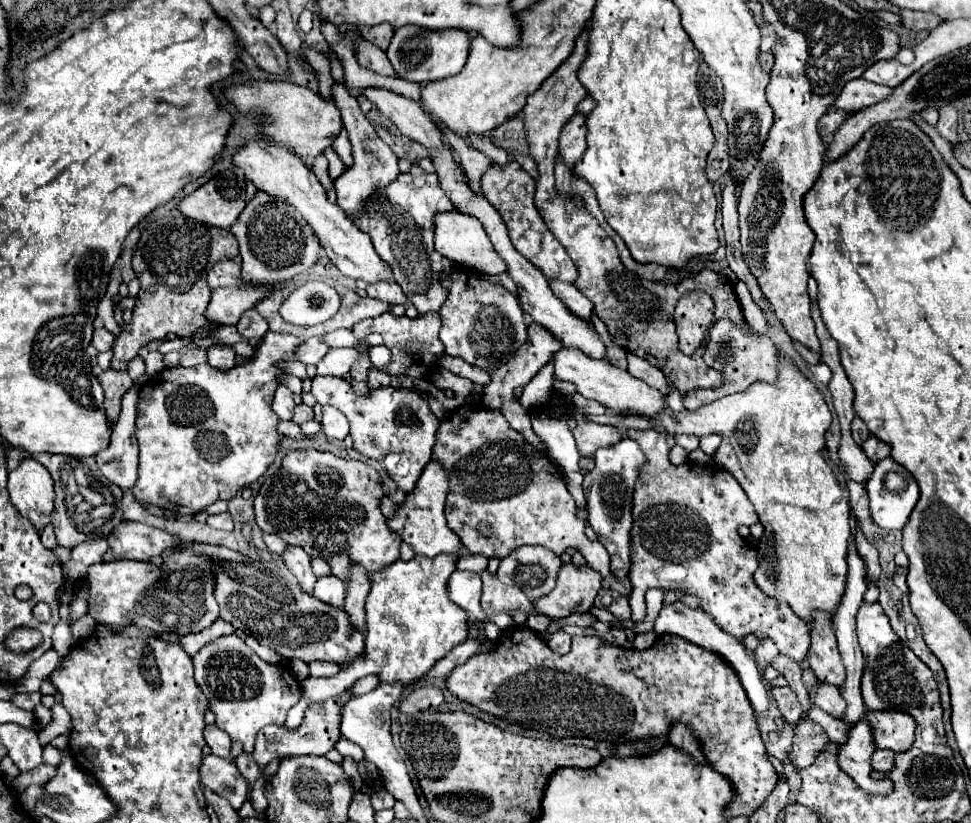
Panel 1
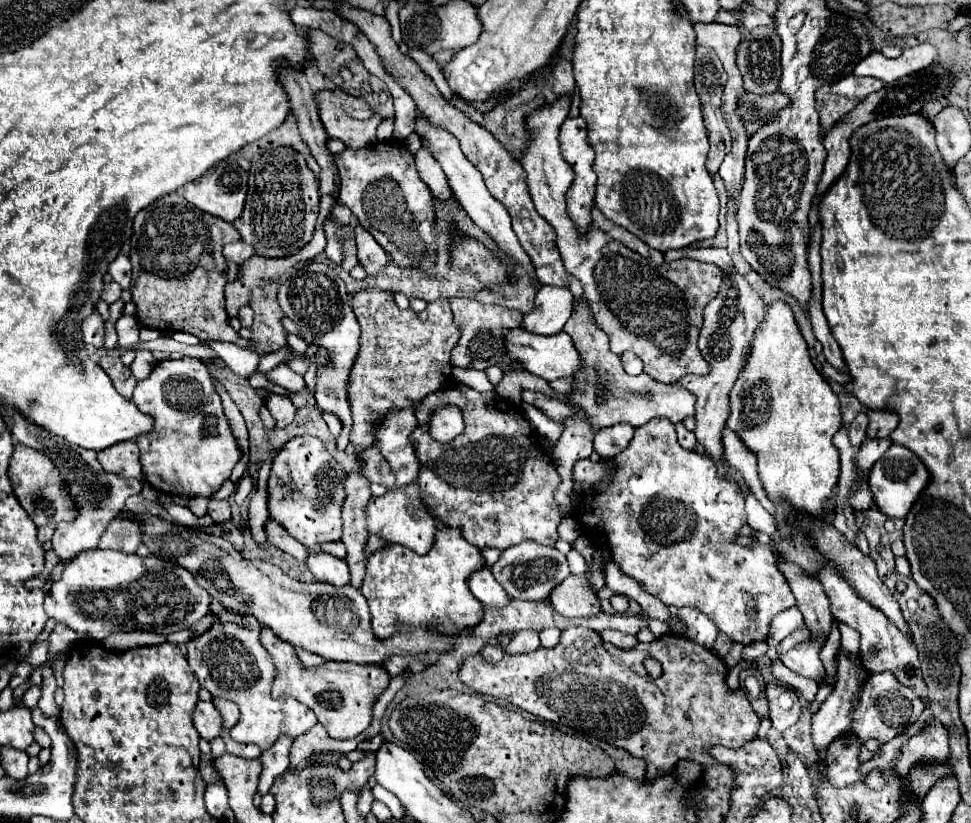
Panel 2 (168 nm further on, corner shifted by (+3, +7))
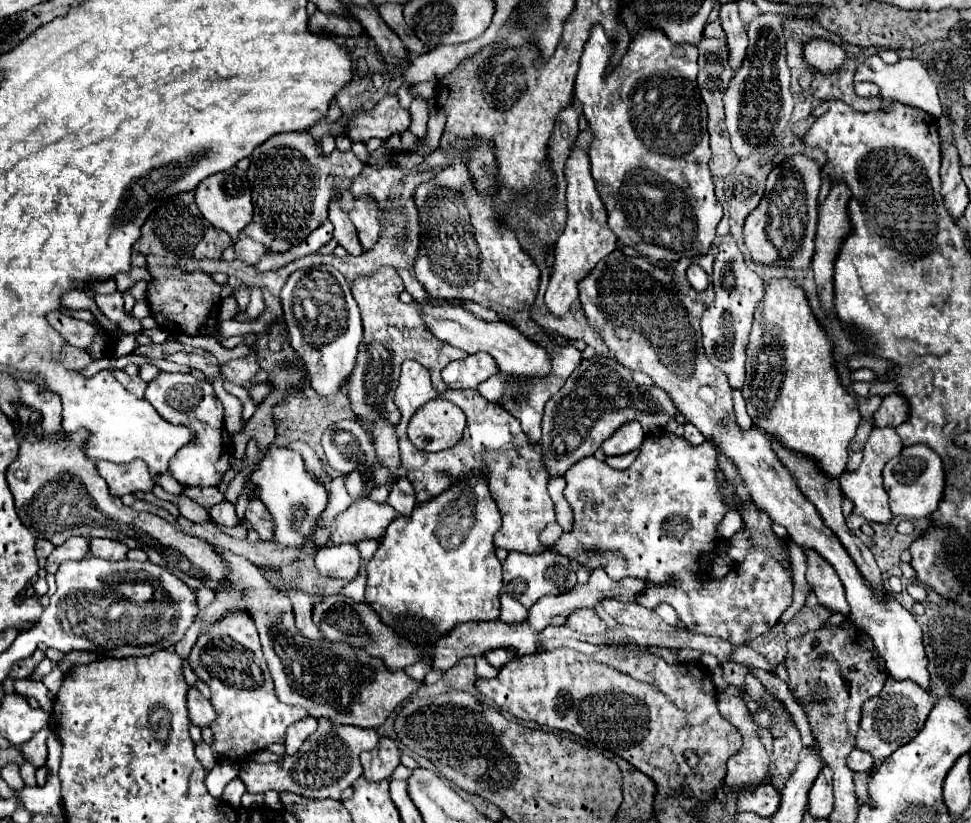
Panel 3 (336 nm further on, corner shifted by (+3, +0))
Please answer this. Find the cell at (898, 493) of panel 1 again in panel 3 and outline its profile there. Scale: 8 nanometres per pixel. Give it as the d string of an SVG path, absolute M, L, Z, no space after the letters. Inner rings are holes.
M910 445L892 457L884 467L884 487L890 497L890 509L894 517L928 517L936 507L944 491L942 459L928 445Z

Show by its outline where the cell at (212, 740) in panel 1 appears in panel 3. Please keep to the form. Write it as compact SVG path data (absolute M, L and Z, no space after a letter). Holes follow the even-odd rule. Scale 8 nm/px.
M188 689L188 711L192 725L200 729L212 725L212 721L216 719L216 711L212 709L212 703L204 699L198 689Z

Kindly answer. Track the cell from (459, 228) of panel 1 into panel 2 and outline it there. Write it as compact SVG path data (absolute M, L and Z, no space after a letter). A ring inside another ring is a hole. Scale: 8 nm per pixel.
M422 146L422 148L414 154L414 160L416 160L416 170L418 170L420 178L430 186L432 194L438 196L440 200L448 200L448 198L450 198L450 190L448 190L446 174L442 172L440 164L434 160L432 152Z

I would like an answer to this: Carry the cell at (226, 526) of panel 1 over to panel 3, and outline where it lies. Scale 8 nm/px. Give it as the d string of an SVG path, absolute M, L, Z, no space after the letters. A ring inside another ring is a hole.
M222 501L222 503L216 503L212 509L210 509L210 517L220 523L220 525L226 525L226 527L234 527L238 523L238 517L236 517L236 511L234 511L234 505L230 501Z

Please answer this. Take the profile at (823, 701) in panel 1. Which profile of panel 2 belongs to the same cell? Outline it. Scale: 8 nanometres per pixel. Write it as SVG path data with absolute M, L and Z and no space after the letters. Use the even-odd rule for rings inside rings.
M820 634L820 636L816 636L816 638L810 638L810 640L806 640L806 642L798 644L796 648L792 648L792 650L788 650L786 654L780 656L782 664L784 664L786 668L790 668L792 672L800 674L800 676L806 676L806 678L812 678L812 680L820 682L822 672L824 672L824 666L822 666L820 658L818 658L818 652L820 652L820 648L824 646L826 638L828 638L828 636Z

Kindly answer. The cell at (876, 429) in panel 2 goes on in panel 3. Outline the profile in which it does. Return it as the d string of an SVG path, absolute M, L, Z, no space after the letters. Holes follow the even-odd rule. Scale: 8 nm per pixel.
M886 395L874 413L876 427L898 427L908 419L908 403L902 395Z

